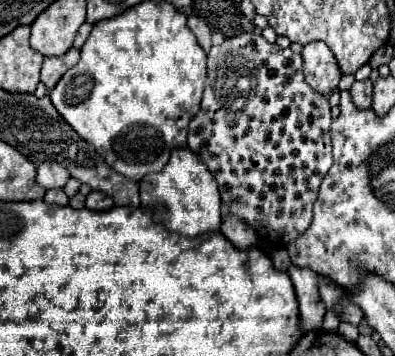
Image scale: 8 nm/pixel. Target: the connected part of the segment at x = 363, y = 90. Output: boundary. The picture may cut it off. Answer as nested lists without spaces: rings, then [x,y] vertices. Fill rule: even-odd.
[[[367,78],[363,82],[355,82],[353,88],[351,88],[351,96],[353,96],[353,102],[361,108],[371,108],[371,102],[373,102],[373,82]]]

